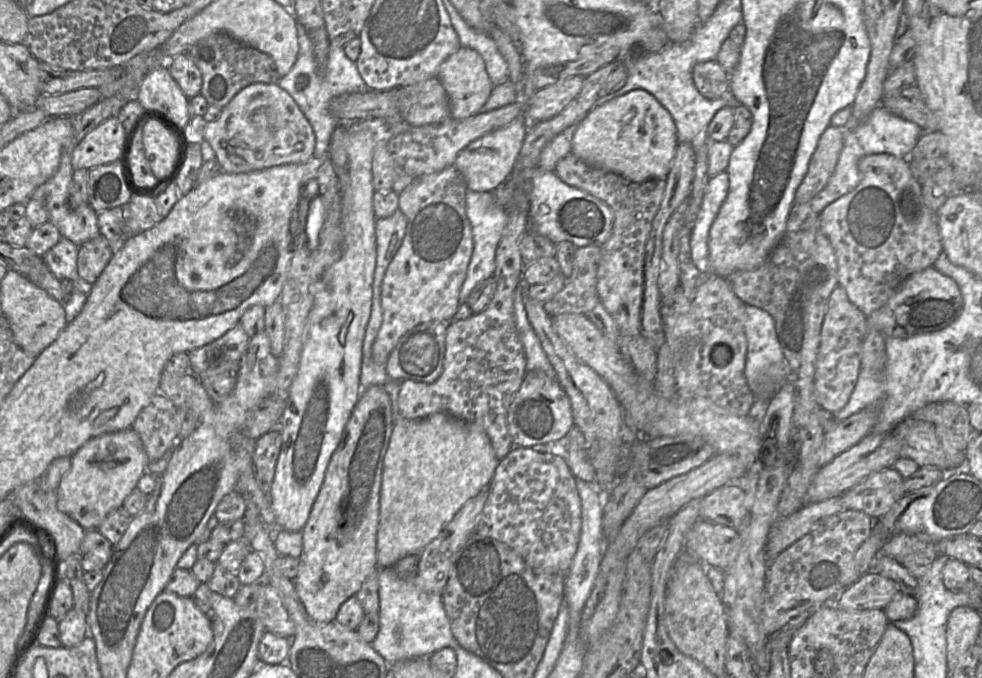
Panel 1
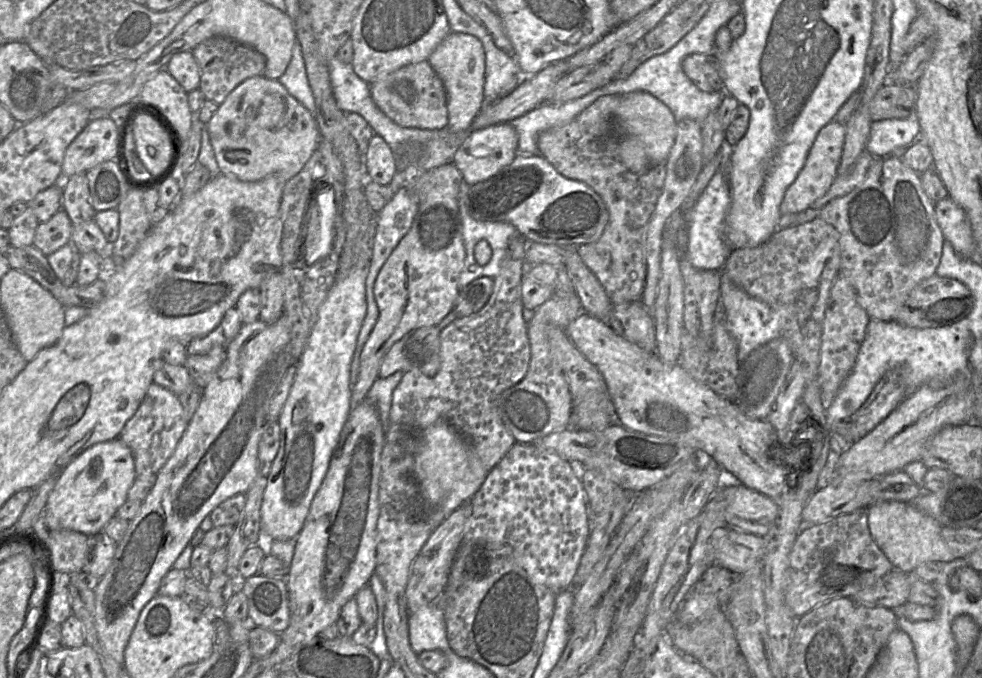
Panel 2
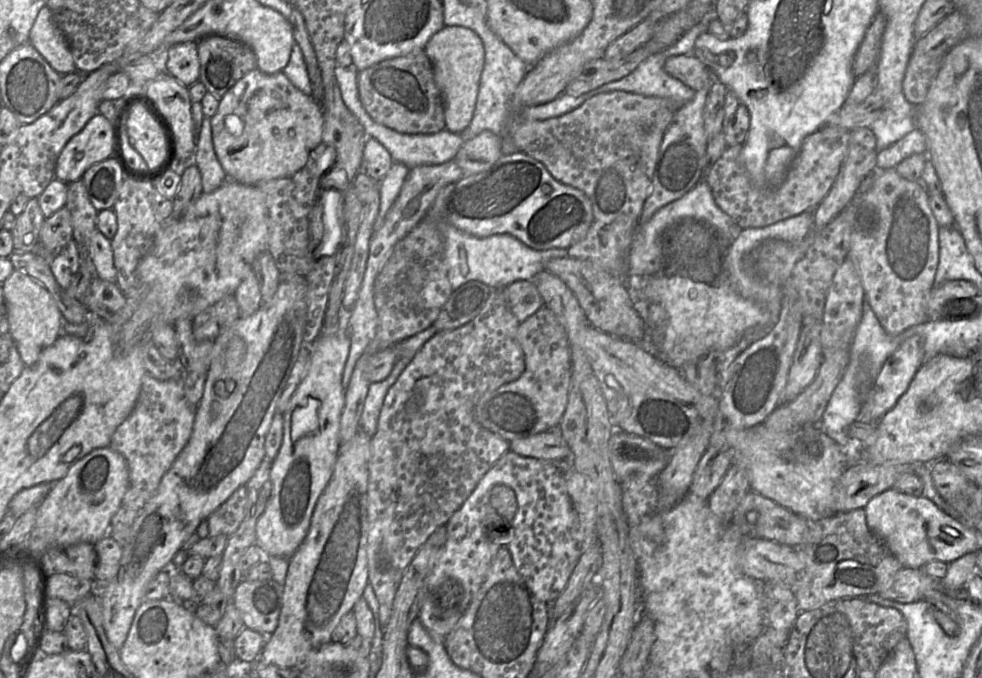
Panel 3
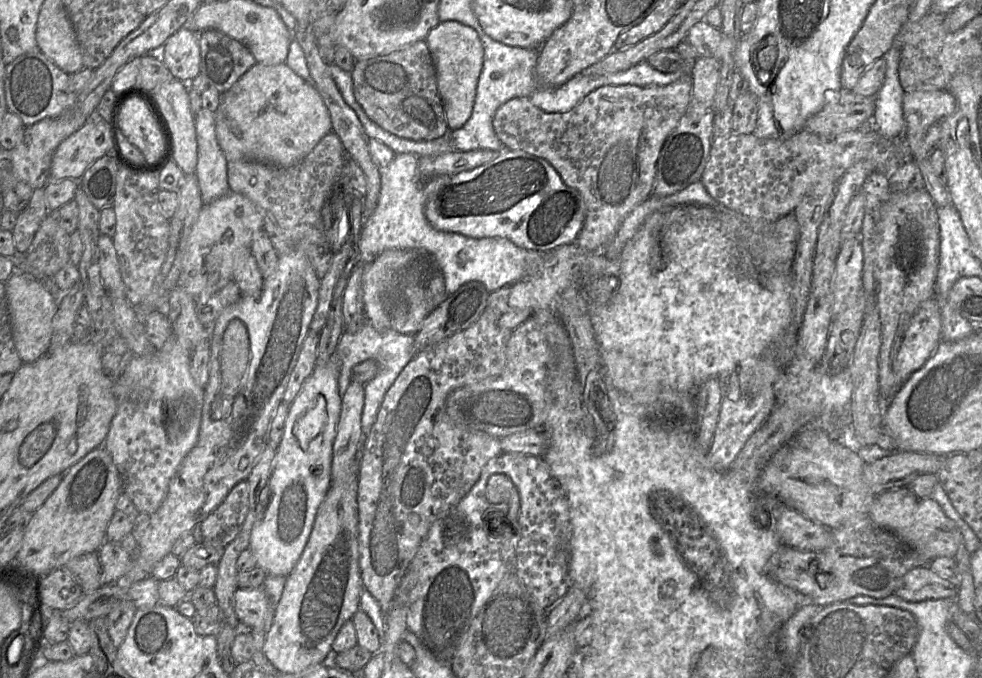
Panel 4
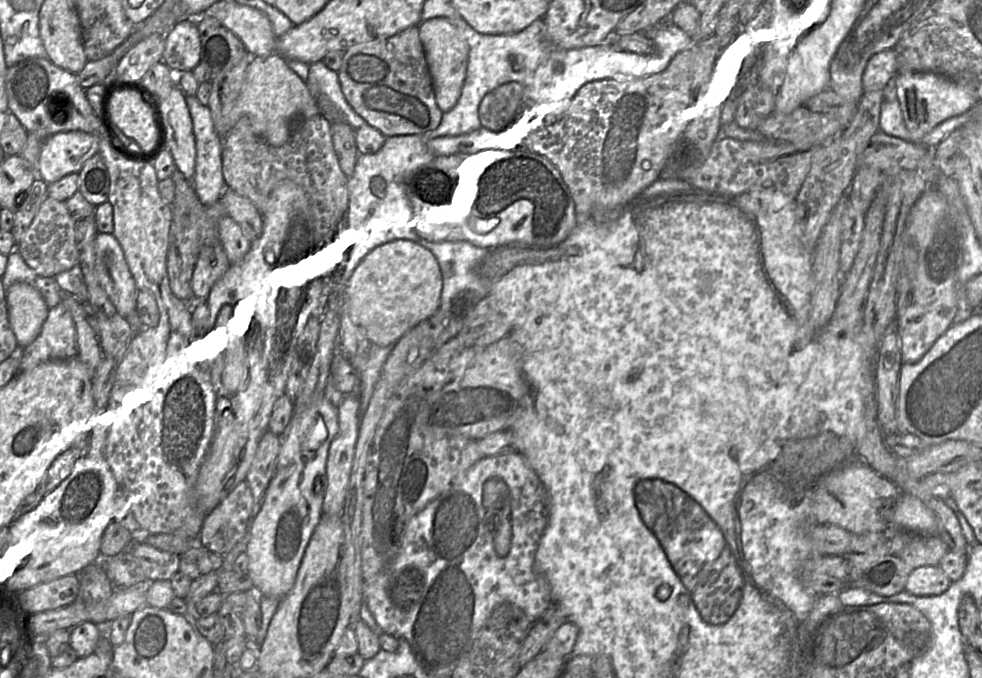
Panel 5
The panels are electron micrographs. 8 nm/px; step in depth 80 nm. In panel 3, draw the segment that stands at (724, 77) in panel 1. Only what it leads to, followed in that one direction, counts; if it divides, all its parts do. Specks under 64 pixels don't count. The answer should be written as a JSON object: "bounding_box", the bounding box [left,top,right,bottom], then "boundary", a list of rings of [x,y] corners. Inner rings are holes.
{"bounding_box":[664,54,717,91],"boundary":[[[685,54],[669,57],[664,64],[665,71],[681,80],[694,91],[704,87],[712,87],[717,81],[709,68],[694,54]]]}

